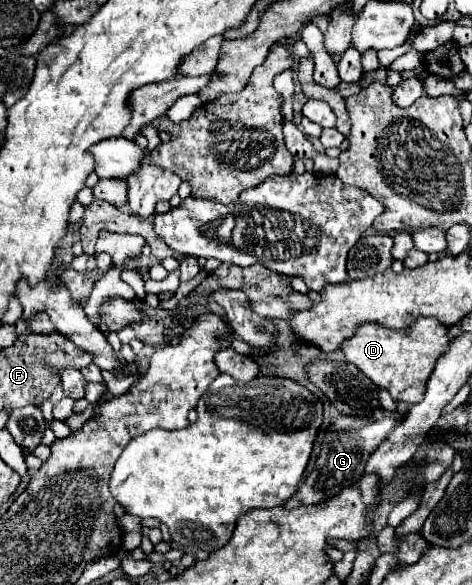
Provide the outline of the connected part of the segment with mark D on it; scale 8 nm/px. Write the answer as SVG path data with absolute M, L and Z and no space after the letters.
M420 317L407 330L392 330L380 324L365 323L357 326L355 334L347 338L339 350L345 360L355 364L373 384L387 390L395 402L419 402L427 378L435 366L443 346L447 344L447 326L435 318Z

